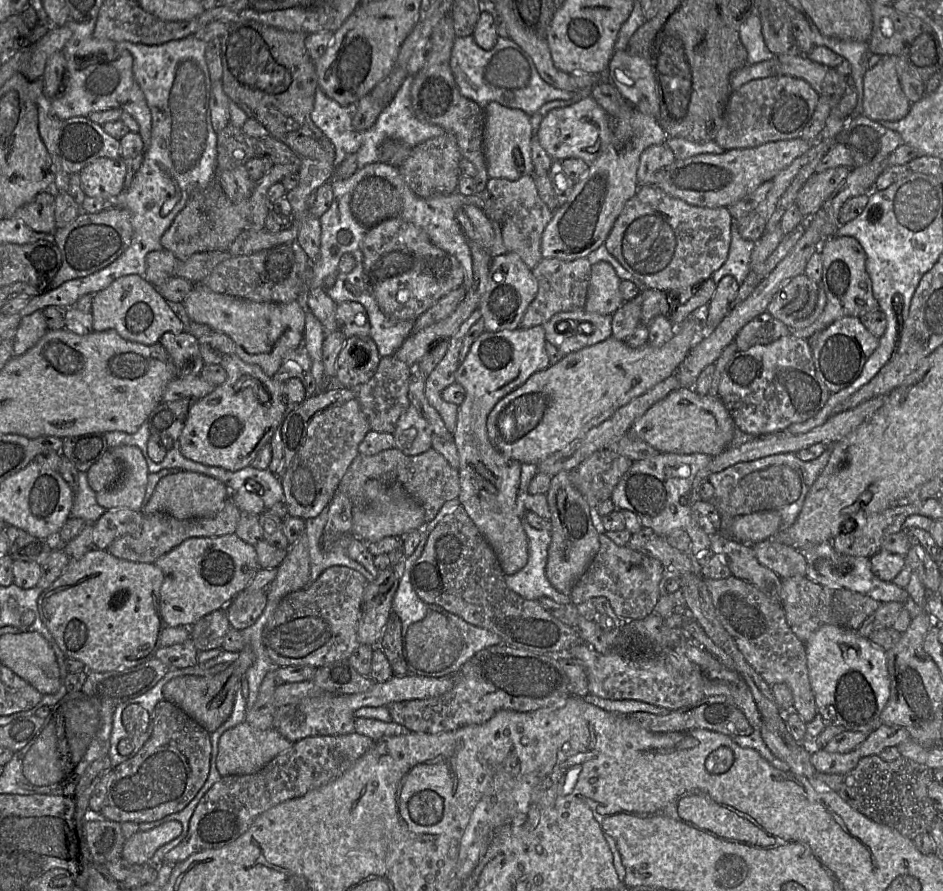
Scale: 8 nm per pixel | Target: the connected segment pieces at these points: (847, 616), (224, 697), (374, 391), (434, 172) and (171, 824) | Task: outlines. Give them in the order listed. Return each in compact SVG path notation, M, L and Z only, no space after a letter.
M793 577L783 579L781 604L791 631L805 643L817 629L826 624L856 631L881 603L845 588L830 588L806 577Z
M244 646L238 654L236 661L216 675L208 677L189 675L170 680L162 689L163 700L175 704L210 734L213 733L231 715L237 685L244 673L255 661L255 655L250 646Z
M394 356L382 357L375 374L357 388L356 399L371 430L393 434L403 412L411 405L408 392L412 368Z
M445 131L442 135L426 140L412 148L409 157L398 167L405 183L419 197L427 198L434 194L451 194L457 191L460 178L459 162L462 154L453 133Z
M168 821L151 830L138 831L126 840L122 857L131 864L148 864L161 846L177 838L181 832L182 824L178 821Z

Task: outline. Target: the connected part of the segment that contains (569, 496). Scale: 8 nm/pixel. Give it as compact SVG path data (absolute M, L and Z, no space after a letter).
M561 471L552 478L550 489L546 495L552 514L550 519L552 540L548 549L546 576L556 590L570 595L573 586L599 550L599 533L593 525L590 506L573 486L569 471Z

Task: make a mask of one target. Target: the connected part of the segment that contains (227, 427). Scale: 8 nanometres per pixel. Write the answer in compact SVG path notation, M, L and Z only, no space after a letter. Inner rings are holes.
M211 331L197 339L204 364L219 364L227 372L226 380L206 396L192 402L184 422L177 445L181 454L195 462L218 466L229 471L238 471L251 464L257 453L267 445L280 424L289 404L299 404L306 399L302 381L293 377L279 382L267 376L261 367L243 362L236 354L235 344L230 337L218 331ZM262 385L269 395L269 402L263 404L257 396L257 387Z

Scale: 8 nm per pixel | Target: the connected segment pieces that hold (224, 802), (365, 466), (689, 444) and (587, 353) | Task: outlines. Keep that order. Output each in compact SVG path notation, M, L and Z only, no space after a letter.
M356 732L336 736L311 736L294 743L290 749L272 759L260 771L248 775L222 777L197 805L183 841L169 851L165 864L176 864L191 855L221 848L246 833L255 819L268 809L299 798L343 775L375 743Z
M391 448L375 455L358 454L342 477L337 492L349 497L357 509L366 506L364 484L376 479L386 484L400 484L424 509L425 523L431 522L447 501L458 499L460 477L458 469L452 467L445 457L430 448L426 452L408 456L397 448Z
M678 388L656 402L630 428L628 434L641 439L659 452L676 454L701 453L712 457L726 450L734 438L736 426L718 396L700 395L693 388Z
M695 314L675 327L673 337L659 347L645 344L639 348L631 348L625 341L610 336L602 342L571 352L557 363L531 375L524 384L497 402L487 418L489 440L507 458L517 460L521 464L538 464L583 438L593 427L610 418L619 408L675 373L697 339L704 334L702 317Z

